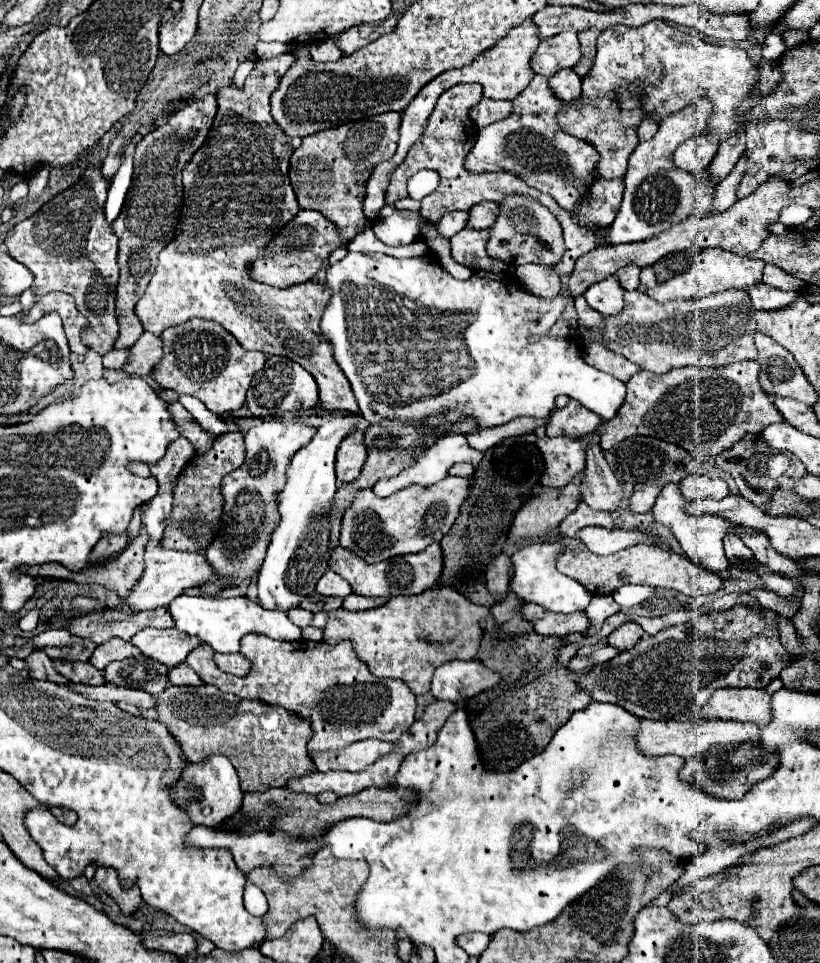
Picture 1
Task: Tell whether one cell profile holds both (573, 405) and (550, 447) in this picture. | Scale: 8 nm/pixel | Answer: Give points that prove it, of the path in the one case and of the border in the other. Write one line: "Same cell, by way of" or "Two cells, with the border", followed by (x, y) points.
Two cells, with the border (546, 435), (551, 437), (561, 435), (580, 437), (584, 434), (589, 434), (590, 432), (593, 432), (595, 429), (597, 429)

